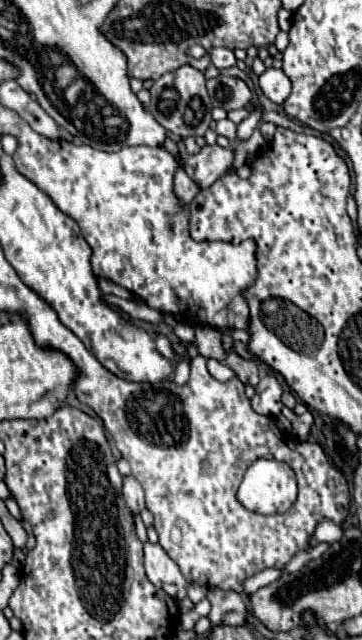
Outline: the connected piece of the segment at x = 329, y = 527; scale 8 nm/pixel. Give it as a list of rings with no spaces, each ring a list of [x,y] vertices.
[[[323,520],[317,530],[315,530],[315,536],[311,538],[311,546],[319,544],[319,542],[327,542],[327,544],[333,544],[333,542],[339,542],[341,540],[341,534],[343,534],[343,528],[333,524],[331,520]]]

